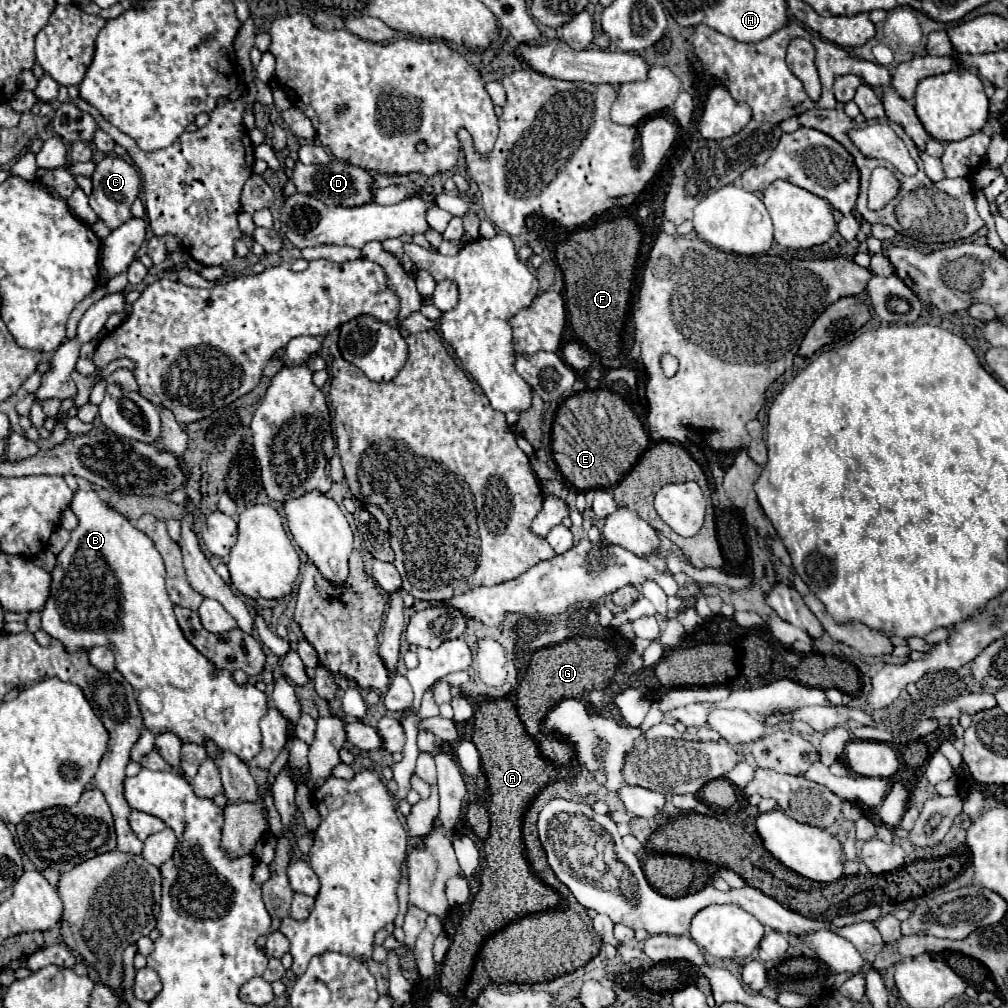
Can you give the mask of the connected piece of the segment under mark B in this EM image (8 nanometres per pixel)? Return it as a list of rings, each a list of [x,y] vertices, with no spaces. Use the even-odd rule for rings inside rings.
[[[92,489],[76,491],[70,507],[76,513],[80,525],[72,531],[68,545],[58,553],[56,567],[50,573],[50,597],[40,611],[42,631],[58,639],[70,653],[82,649],[90,651],[98,645],[110,647],[112,641],[116,669],[134,687],[134,691],[146,690],[147,699],[137,698],[137,702],[148,731],[152,731],[154,735],[172,731],[182,739],[182,743],[196,743],[202,747],[206,745],[206,741],[212,741],[222,753],[232,753],[240,761],[248,763],[262,751],[258,723],[268,713],[266,693],[258,691],[252,683],[238,685],[228,671],[218,669],[184,637],[164,585],[166,569],[162,555],[148,535],[138,531],[116,509],[108,509]]]

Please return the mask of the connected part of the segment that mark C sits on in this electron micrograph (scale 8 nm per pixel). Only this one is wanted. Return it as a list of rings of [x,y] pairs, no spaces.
[[[106,155],[92,173],[92,195],[90,195],[90,207],[96,211],[96,215],[110,227],[116,229],[128,219],[132,219],[132,203],[140,193],[140,175],[132,163],[118,155]]]

